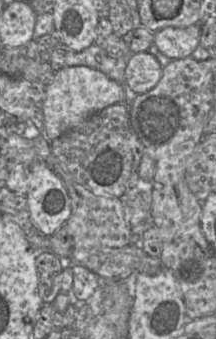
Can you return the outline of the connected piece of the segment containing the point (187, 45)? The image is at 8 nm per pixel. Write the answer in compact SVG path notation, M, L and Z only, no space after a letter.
M199 24L185 28L165 27L154 33L153 45L172 60L191 57L199 44Z

